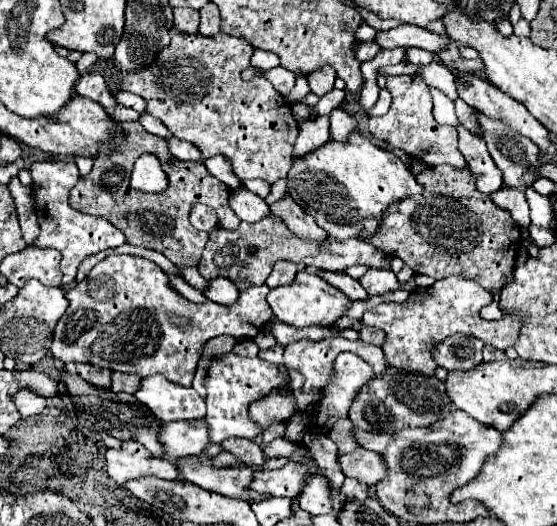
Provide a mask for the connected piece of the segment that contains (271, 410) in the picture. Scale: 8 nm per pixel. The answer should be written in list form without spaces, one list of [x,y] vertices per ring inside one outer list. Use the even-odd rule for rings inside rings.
[[[273,389],[265,399],[249,407],[249,417],[265,431],[275,421],[287,421],[297,411],[297,403],[287,389]]]

